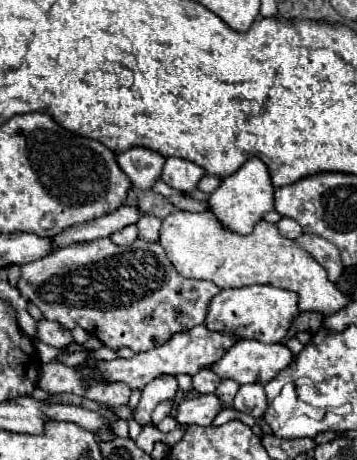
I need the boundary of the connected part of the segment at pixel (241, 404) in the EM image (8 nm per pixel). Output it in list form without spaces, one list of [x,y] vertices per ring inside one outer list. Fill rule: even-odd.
[[[248,383],[248,385],[240,385],[236,397],[234,397],[234,403],[232,403],[234,409],[242,411],[242,413],[248,413],[252,417],[262,417],[268,403],[266,403],[266,393],[264,393],[264,387],[260,383]]]

